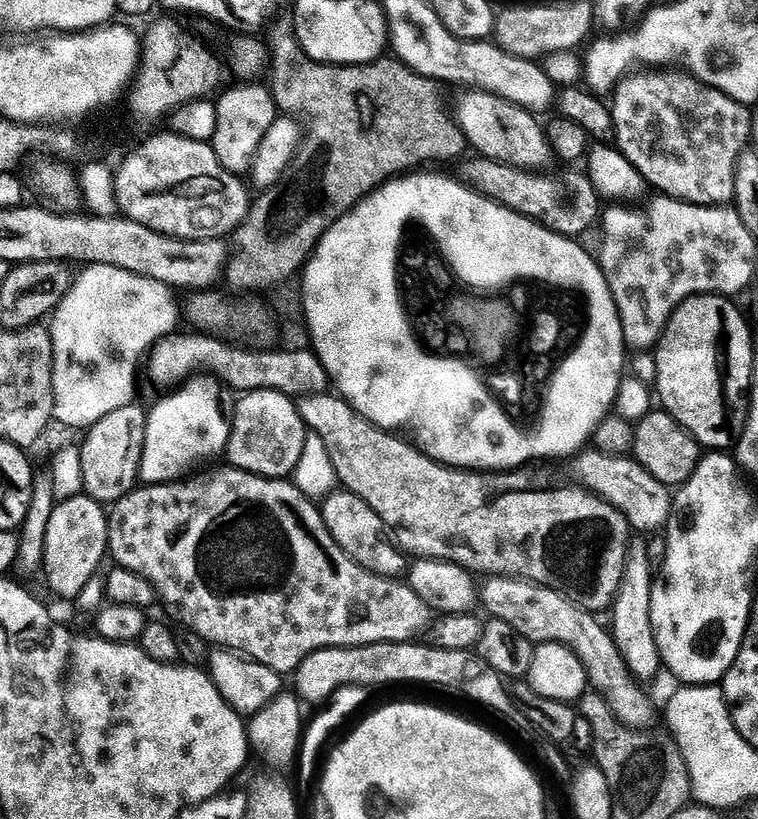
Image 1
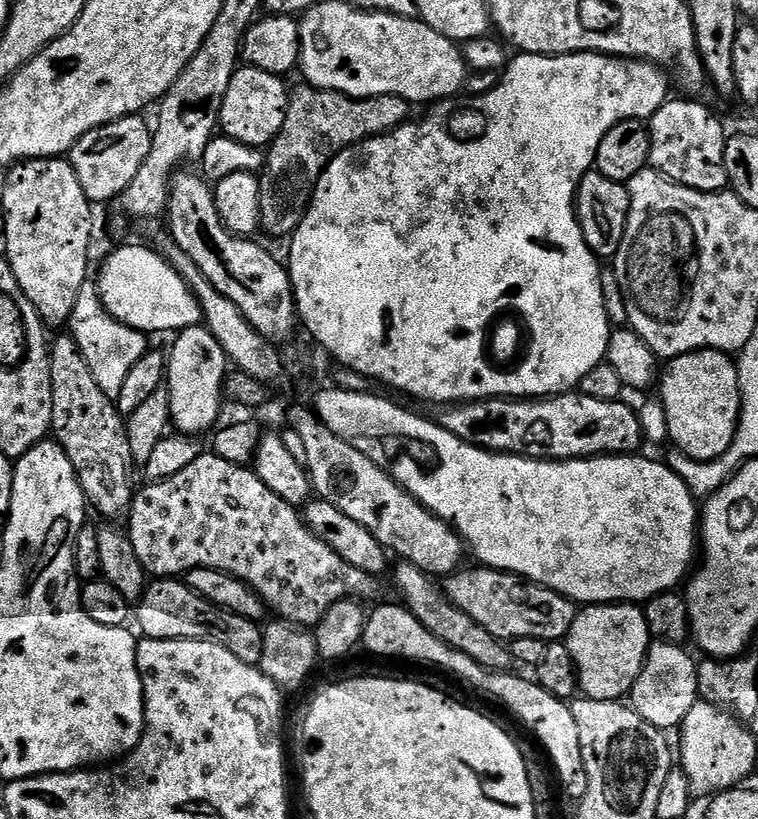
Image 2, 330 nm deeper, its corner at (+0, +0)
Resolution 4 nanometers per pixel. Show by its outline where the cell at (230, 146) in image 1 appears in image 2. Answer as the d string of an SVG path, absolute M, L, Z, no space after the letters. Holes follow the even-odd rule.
M237 68L234 78L230 78L230 90L226 90L226 98L220 111L219 127L223 135L254 149L260 150L271 145L286 122L290 99L290 88L280 80L283 79L277 73L261 68Z

